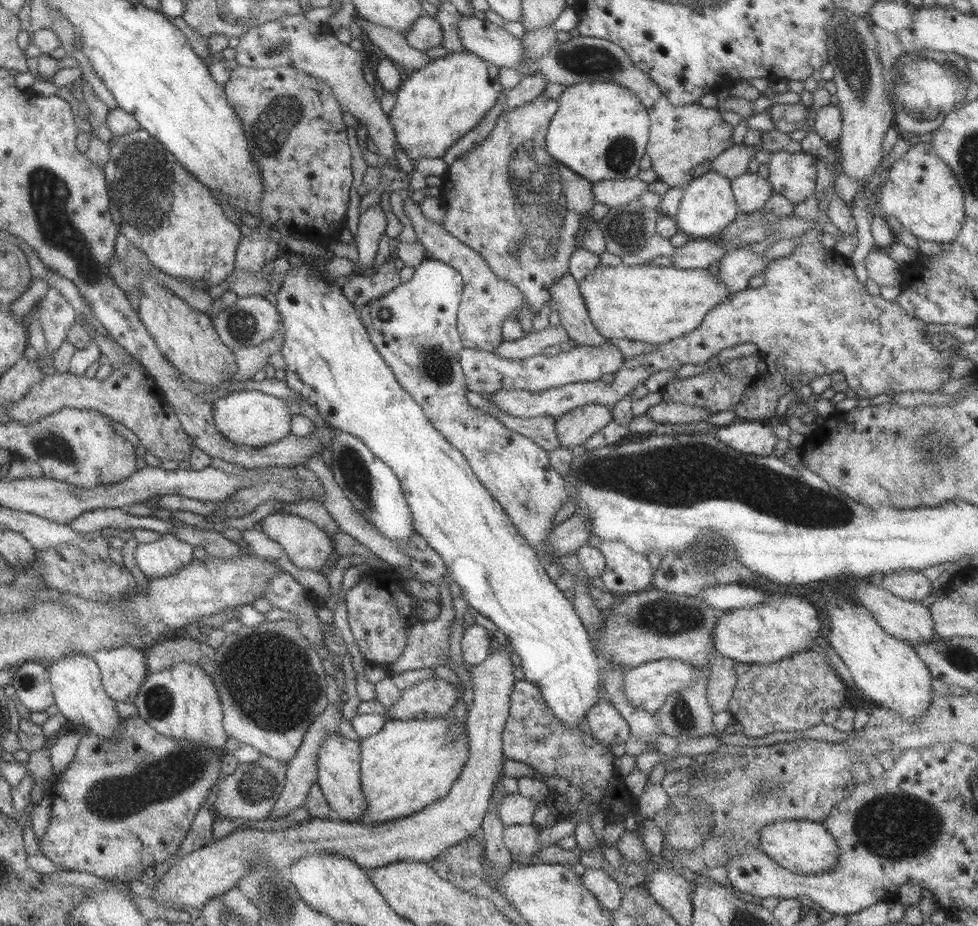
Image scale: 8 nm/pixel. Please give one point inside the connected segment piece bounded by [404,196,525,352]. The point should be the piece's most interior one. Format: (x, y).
(488, 300)

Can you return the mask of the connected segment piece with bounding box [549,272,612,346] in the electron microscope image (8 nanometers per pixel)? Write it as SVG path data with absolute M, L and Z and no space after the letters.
M568 272L549 288L550 302L558 311L561 325L578 345L600 346L612 340L604 338L595 329L591 315L579 291L579 282Z

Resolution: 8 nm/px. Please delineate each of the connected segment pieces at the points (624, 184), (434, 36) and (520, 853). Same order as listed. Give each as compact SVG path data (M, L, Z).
M636 176L620 180L601 180L593 183L592 190L597 202L612 208L640 199L640 196L648 190L648 184Z
M424 14L410 26L410 30L403 36L406 38L406 43L412 48L425 52L442 46L444 32L435 18Z
M506 825L503 841L511 852L513 864L533 864L533 856L543 848L539 829L531 825Z

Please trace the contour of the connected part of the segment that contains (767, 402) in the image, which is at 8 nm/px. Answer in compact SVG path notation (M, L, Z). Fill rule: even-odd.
M812 229L806 231L802 236L796 237L796 250L790 254L790 256L786 256L783 258L774 259L768 266L763 270L761 273L763 278L762 286L758 288L750 288L747 287L744 290L741 290L739 293L732 294L731 297L728 297L724 302L721 302L718 306L714 306L711 308L702 319L700 325L698 325L694 330L671 340L670 342L666 342L662 345L657 345L652 352L648 354L641 354L640 356L636 356L634 358L625 359L623 367L614 374L614 381L611 383L604 383L603 381L590 381L590 382L575 382L570 383L564 386L559 386L558 388L543 390L542 392L532 392L530 390L516 390L514 388L502 389L497 390L493 395L490 395L487 399L495 404L503 413L510 414L512 416L518 418L534 418L538 416L554 416L556 418L561 417L563 414L574 410L575 408L580 408L581 406L586 406L587 404L604 404L611 406L616 402L620 402L624 396L629 395L631 390L634 390L635 386L638 386L640 383L644 383L644 381L652 374L659 372L660 370L675 368L679 369L681 364L703 364L712 358L714 355L718 354L723 348L731 347L736 344L745 343L745 342L752 342L752 344L756 344L758 346L759 351L758 354L761 355L762 360L765 361L768 373L764 376L756 376L751 378L750 384L746 388L746 392L743 393L741 397L740 404L736 405L733 408L734 416L736 420L748 421L748 422L763 422L769 418L774 418L776 416L776 406L778 406L778 400L780 400L780 396L784 396L784 394L788 394L788 392L795 392L797 394L804 393L805 389L808 388L810 382L814 380L814 378L822 376L822 374L832 374L832 372L842 372L846 378L846 382L852 390L857 393L858 398L873 398L879 394L892 394L895 393L896 396L901 392L925 392L930 394L931 392L936 392L936 390L940 390L942 388L942 384L944 382L949 381L952 377L955 377L955 374L952 372L952 368L954 368L955 358L952 356L952 351L960 346L961 342L960 339L957 339L955 335L947 334L944 332L941 333L928 333L926 331L926 325L923 320L908 314L900 305L899 302L886 300L881 295L877 297L872 297L866 291L865 285L862 284L855 275L854 266L851 263L851 259L844 257L841 254L836 252L836 249L826 249L822 245L820 241L821 236L823 234L823 229Z

